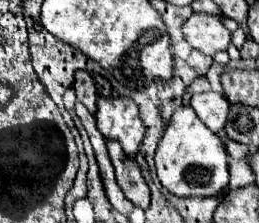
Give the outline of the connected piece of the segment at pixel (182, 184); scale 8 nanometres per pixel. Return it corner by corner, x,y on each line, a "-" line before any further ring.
181,106
169,120
155,154
161,184
177,196
215,196
227,190
227,150
223,140
211,132
191,106

